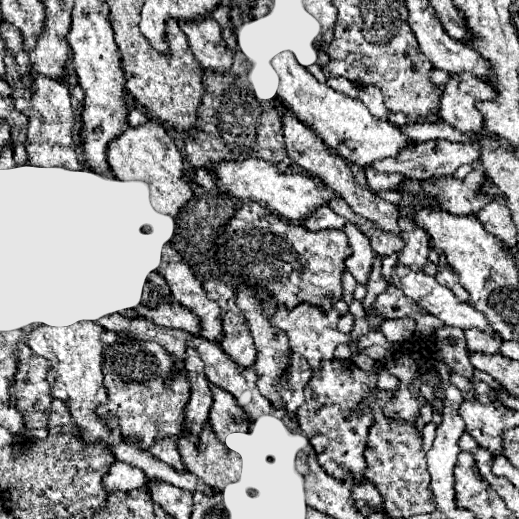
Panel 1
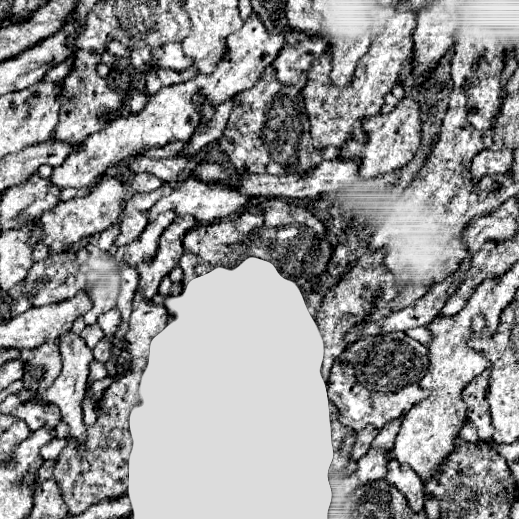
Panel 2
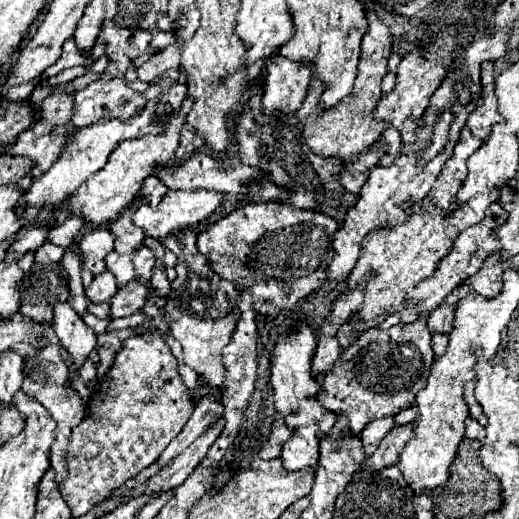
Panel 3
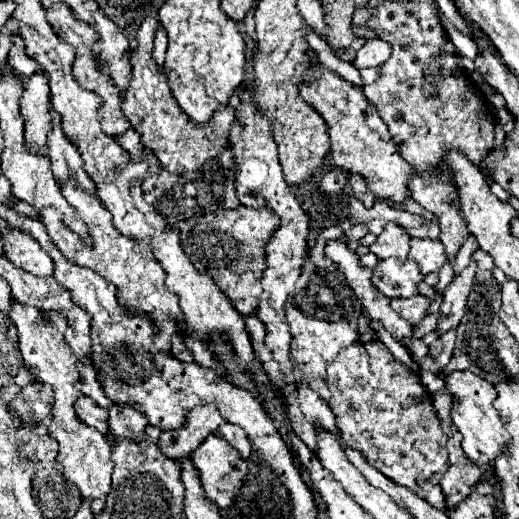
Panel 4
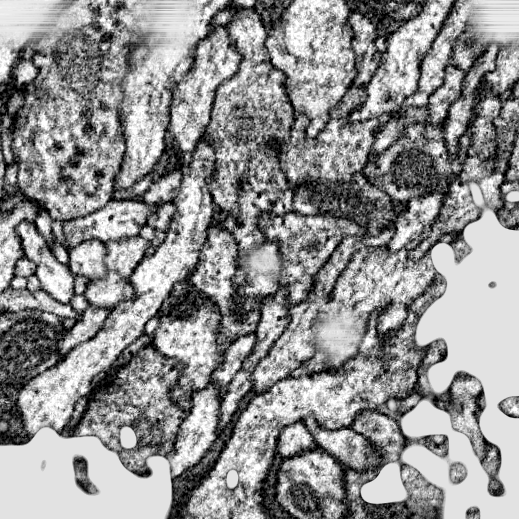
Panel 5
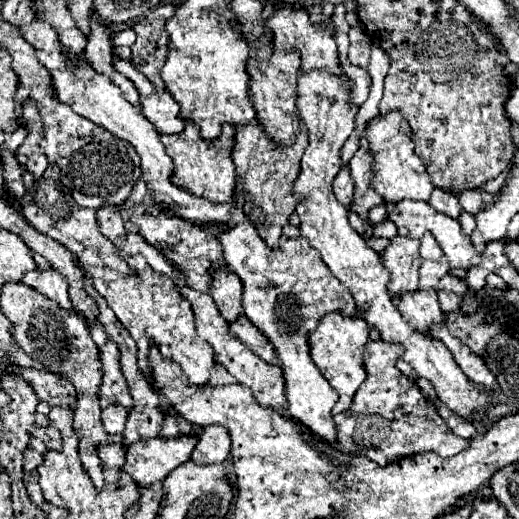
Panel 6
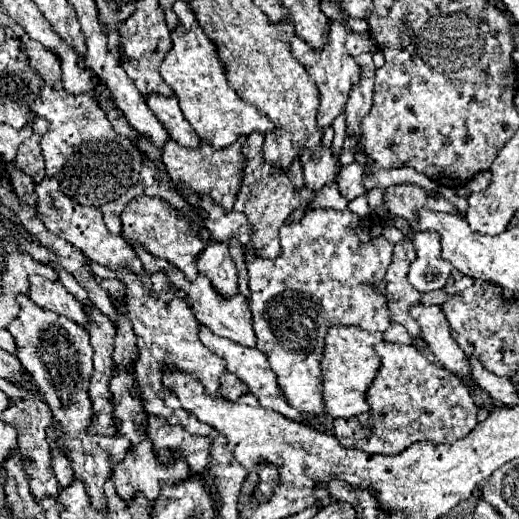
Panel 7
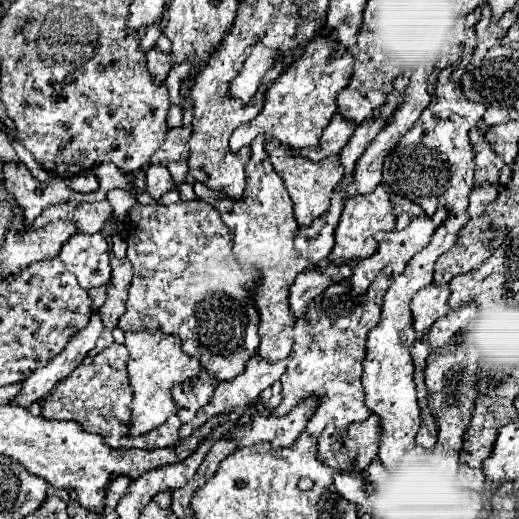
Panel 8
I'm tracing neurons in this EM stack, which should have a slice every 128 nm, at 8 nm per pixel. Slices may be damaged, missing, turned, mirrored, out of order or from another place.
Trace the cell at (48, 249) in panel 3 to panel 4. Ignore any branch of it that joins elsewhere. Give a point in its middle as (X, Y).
(482, 260)

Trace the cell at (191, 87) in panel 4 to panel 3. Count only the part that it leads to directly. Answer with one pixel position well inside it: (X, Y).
(330, 23)

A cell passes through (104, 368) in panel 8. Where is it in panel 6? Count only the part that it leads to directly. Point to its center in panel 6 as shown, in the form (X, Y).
(390, 418)

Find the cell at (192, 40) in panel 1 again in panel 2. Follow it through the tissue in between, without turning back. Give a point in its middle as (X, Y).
(292, 64)

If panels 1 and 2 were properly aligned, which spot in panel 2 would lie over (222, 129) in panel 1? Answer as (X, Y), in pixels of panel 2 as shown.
(296, 129)

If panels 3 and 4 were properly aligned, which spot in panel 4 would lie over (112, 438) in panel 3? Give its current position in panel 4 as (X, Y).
(406, 438)

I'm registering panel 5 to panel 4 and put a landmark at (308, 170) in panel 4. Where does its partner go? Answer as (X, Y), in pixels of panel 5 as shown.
(210, 170)

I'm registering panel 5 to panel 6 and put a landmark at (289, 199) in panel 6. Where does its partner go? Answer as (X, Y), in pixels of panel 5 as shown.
(229, 199)

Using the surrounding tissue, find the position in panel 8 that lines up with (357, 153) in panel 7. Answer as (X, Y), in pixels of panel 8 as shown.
(161, 153)

